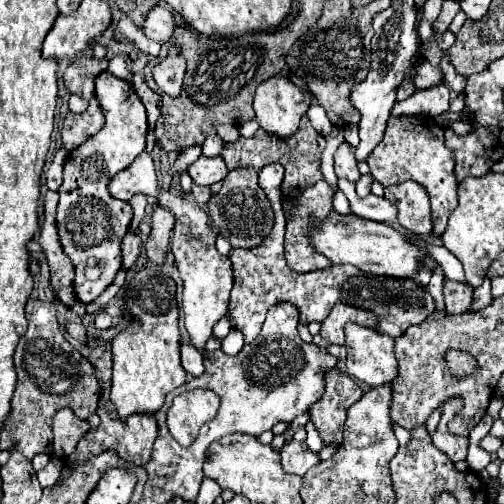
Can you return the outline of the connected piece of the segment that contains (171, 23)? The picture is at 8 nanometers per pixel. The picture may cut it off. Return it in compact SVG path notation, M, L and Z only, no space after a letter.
M156 7L154 11L150 11L150 13L146 15L146 23L142 25L144 33L146 33L152 41L156 41L156 43L166 43L166 41L170 41L172 35L174 35L174 31L176 31L176 27L178 27L178 21L176 21L174 15L172 15L168 9L164 9L164 7Z

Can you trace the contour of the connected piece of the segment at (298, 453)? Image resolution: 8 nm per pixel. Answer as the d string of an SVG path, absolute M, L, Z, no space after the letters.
M288 439L280 453L282 453L282 467L284 467L284 471L296 473L296 475L306 475L308 469L316 467L322 461L320 455L310 451L306 443L298 443L294 439Z

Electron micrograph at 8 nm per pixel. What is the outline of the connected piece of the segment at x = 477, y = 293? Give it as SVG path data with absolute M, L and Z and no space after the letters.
M486 277L484 283L480 287L474 289L474 303L472 303L472 309L470 311L478 311L478 309L484 309L492 303L492 285L490 285L490 279Z

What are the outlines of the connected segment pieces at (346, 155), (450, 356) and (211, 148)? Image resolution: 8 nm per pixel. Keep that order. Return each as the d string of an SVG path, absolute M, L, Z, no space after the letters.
M342 143L334 155L334 169L338 179L348 179L352 183L358 183L360 179L360 171L356 165L356 157L354 157L354 147L348 143Z
M448 349L446 351L446 355L444 355L444 359L446 359L446 367L448 367L448 371L454 375L454 377L466 377L466 375L470 375L470 373L474 373L476 369L478 369L478 359L474 359L472 355L468 355L468 353L460 353L460 351L452 351L452 349Z
M210 135L202 145L202 153L206 157L216 157L218 153L222 153L220 149L224 149L224 141L218 135Z

